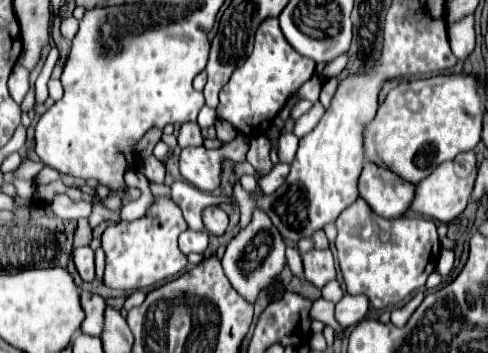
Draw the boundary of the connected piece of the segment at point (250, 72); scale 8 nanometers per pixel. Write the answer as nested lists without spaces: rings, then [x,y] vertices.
[[[269,18],[257,30],[253,54],[239,70],[235,70],[231,80],[221,88],[217,118],[233,124],[233,128],[247,138],[265,134],[273,124],[273,118],[289,100],[289,96],[303,82],[307,82],[313,76],[313,72],[315,72],[315,62],[297,54],[283,38],[277,18]]]

